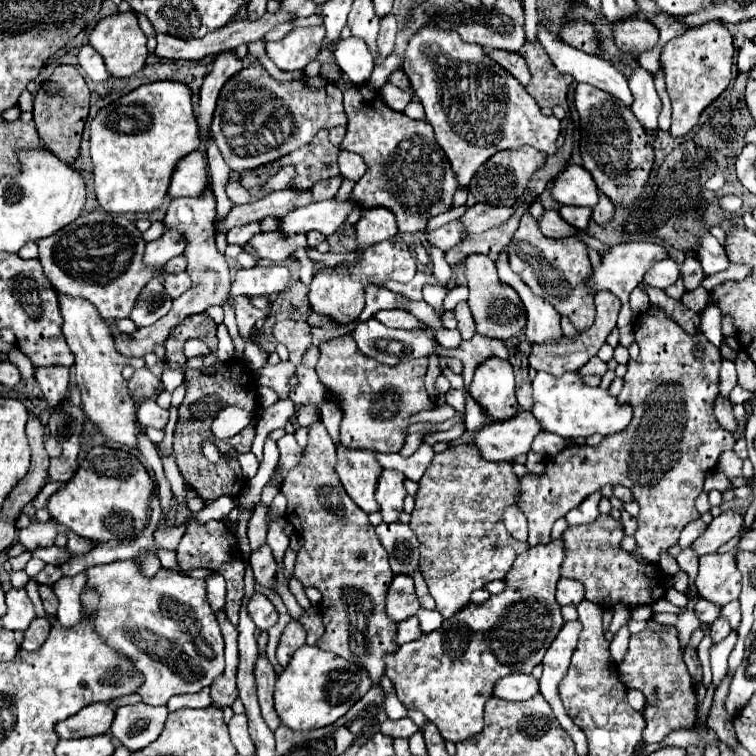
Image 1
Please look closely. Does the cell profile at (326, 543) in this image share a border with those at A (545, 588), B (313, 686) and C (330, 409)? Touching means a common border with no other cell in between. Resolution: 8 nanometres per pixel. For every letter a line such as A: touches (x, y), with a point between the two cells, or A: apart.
A: touches (387, 656)
B: touches (347, 660)
C: touches (327, 432)

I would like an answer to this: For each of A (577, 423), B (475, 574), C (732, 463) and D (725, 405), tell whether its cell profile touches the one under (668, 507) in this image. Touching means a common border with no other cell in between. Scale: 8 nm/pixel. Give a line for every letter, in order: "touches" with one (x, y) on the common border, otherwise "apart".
A: touches (631, 417)
B: touches (518, 492)
C: touches (720, 455)
D: touches (716, 419)

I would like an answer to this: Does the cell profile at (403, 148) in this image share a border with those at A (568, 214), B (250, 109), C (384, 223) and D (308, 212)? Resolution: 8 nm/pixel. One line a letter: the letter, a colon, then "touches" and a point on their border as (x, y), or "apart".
A: apart
B: touches (344, 109)
C: touches (386, 208)
D: touches (355, 201)

